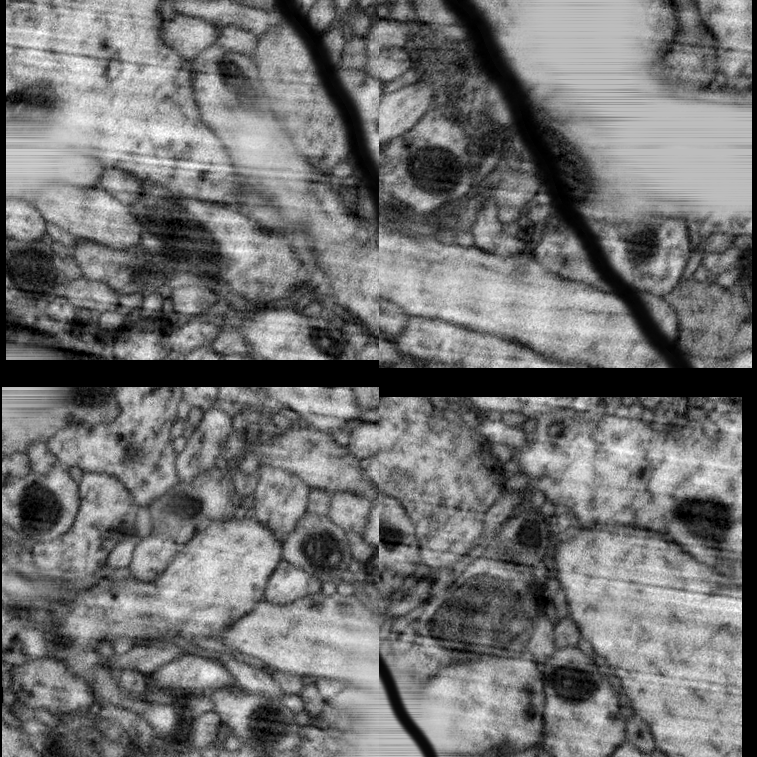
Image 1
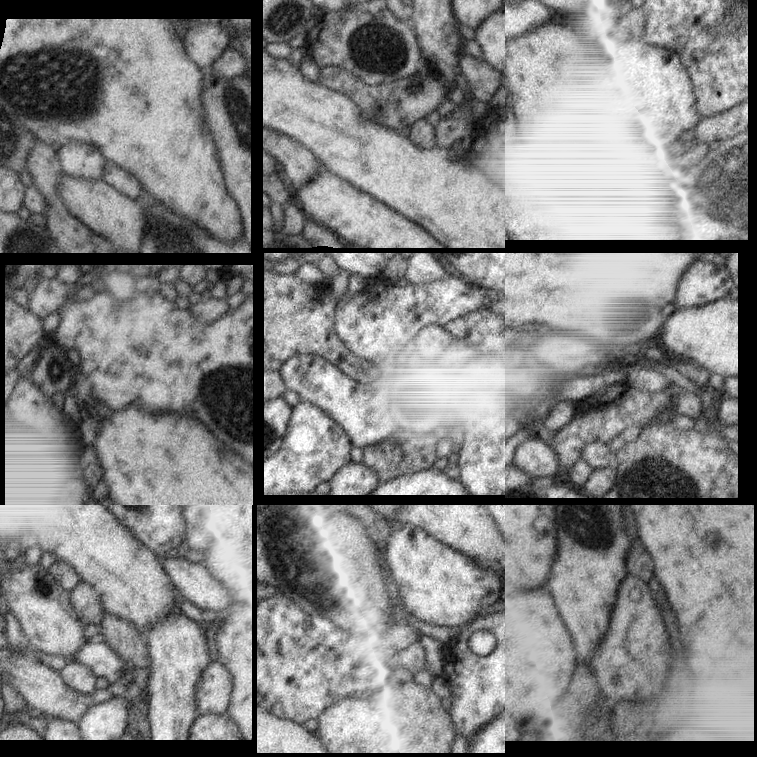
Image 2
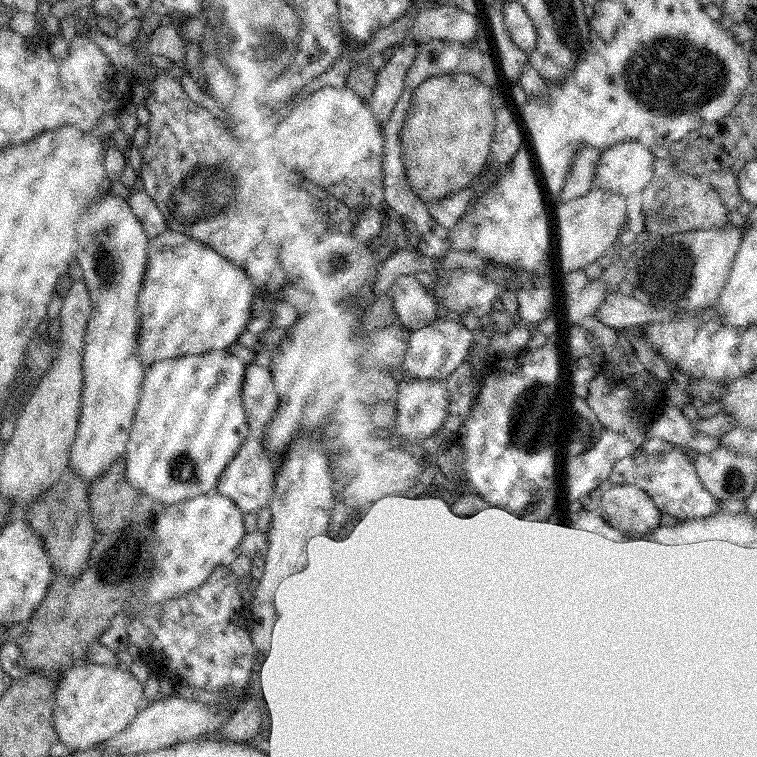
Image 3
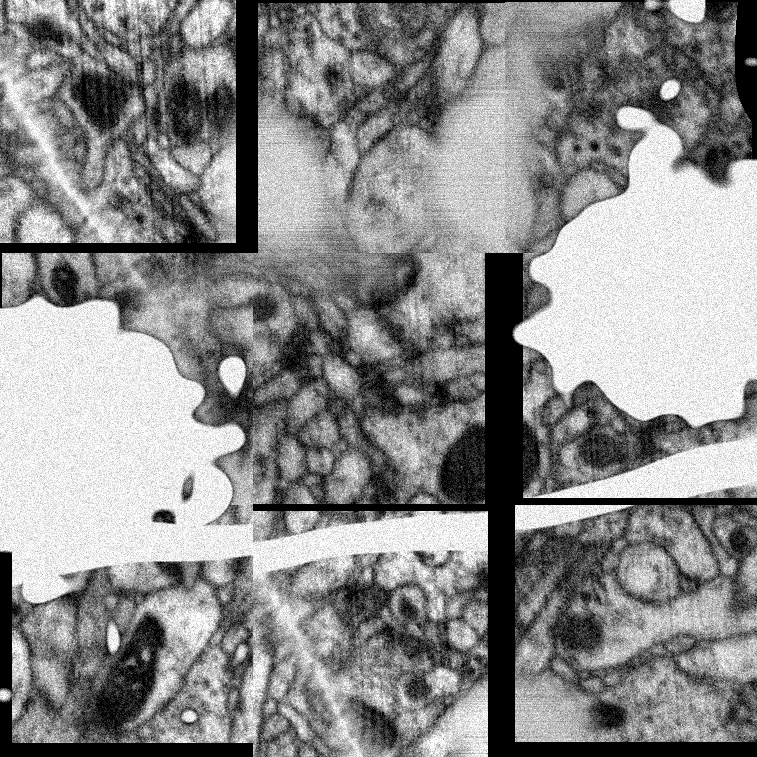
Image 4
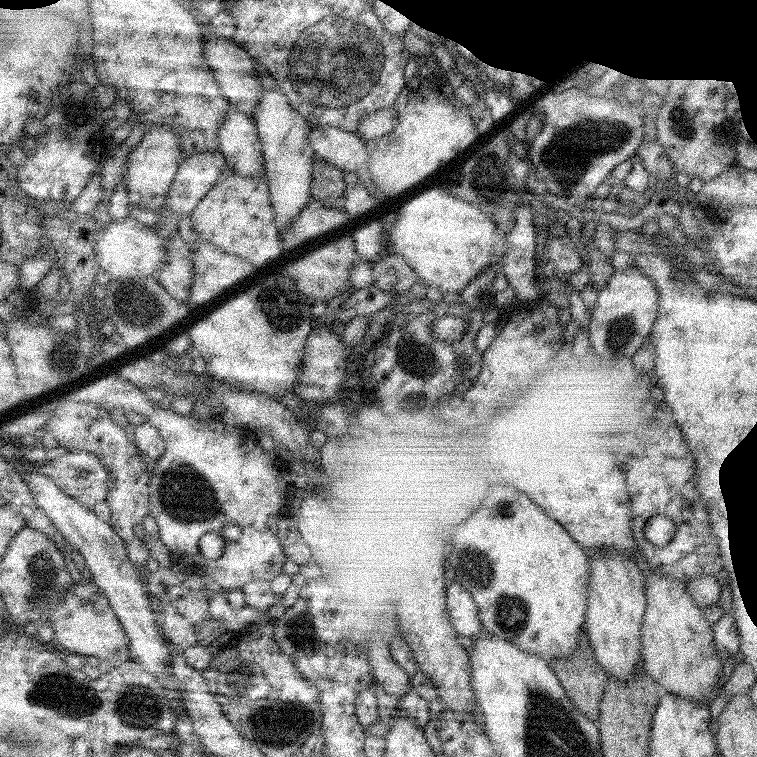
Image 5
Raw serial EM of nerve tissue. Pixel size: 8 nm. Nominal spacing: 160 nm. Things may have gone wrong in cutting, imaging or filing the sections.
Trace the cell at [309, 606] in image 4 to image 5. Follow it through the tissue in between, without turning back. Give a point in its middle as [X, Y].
[394, 681]

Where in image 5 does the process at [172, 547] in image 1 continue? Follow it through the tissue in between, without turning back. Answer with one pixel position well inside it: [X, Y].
[32, 580]

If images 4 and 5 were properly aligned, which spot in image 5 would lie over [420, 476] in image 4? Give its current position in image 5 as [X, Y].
[231, 499]

